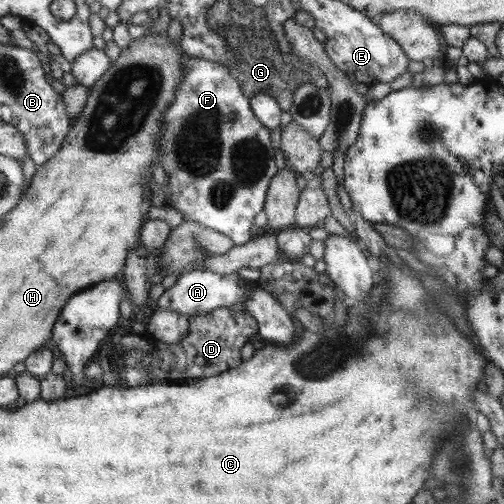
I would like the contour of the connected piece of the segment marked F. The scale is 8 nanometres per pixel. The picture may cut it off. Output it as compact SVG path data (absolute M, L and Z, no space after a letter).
M187 57L184 64L182 83L172 103L162 116L159 132L158 163L167 174L165 196L167 205L182 212L183 221L197 222L210 230L230 237L235 245L250 241L250 226L254 217L262 212L267 200L271 180L278 174L274 164L274 148L270 142L270 129L264 125L251 108L251 100L230 71L218 62Z

